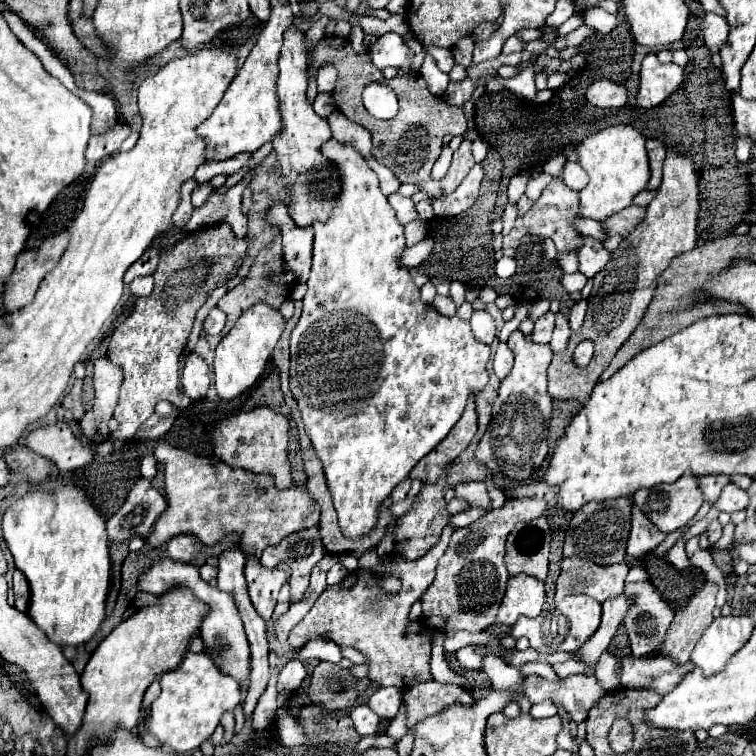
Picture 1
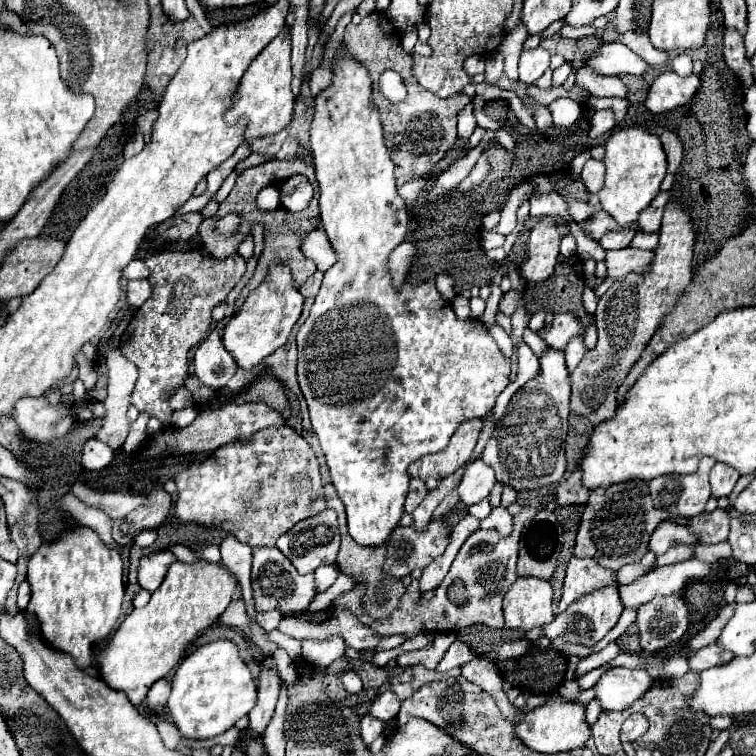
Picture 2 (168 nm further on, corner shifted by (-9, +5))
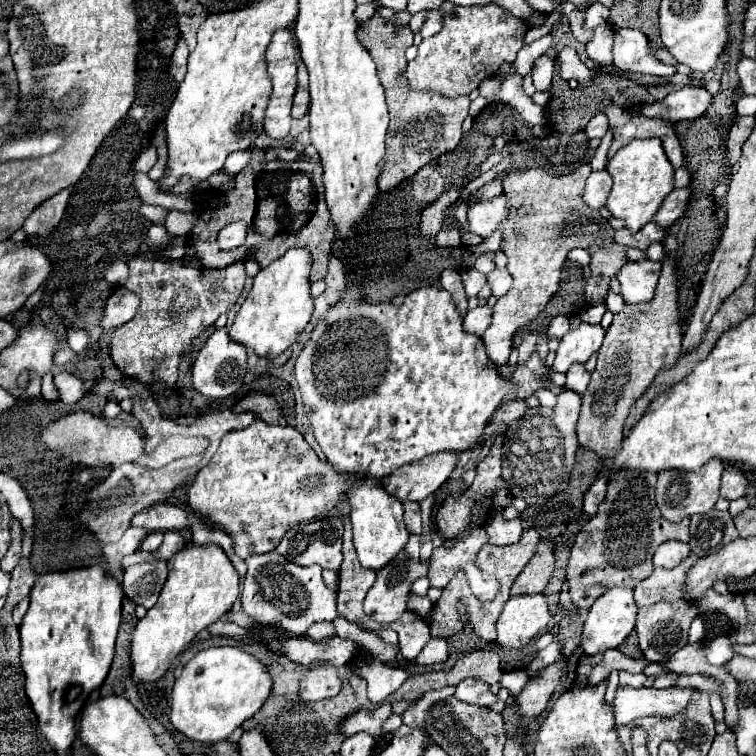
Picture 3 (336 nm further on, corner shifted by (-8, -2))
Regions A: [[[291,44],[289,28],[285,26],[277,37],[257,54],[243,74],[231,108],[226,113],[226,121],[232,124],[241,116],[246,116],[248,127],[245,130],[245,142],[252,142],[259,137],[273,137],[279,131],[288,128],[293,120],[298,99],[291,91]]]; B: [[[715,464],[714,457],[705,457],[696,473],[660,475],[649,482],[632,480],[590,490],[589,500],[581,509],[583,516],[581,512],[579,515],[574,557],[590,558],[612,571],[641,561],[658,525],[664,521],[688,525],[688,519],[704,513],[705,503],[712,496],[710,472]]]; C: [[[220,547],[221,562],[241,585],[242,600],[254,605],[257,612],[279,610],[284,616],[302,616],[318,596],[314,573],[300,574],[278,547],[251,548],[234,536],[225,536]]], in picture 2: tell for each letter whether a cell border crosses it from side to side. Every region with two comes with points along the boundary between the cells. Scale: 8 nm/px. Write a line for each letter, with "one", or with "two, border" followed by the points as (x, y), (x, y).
A: one
B: two, border (648, 482), (651, 500), (657, 507), (682, 514), (687, 519)
C: two, border (252, 548), (250, 583), (254, 604)

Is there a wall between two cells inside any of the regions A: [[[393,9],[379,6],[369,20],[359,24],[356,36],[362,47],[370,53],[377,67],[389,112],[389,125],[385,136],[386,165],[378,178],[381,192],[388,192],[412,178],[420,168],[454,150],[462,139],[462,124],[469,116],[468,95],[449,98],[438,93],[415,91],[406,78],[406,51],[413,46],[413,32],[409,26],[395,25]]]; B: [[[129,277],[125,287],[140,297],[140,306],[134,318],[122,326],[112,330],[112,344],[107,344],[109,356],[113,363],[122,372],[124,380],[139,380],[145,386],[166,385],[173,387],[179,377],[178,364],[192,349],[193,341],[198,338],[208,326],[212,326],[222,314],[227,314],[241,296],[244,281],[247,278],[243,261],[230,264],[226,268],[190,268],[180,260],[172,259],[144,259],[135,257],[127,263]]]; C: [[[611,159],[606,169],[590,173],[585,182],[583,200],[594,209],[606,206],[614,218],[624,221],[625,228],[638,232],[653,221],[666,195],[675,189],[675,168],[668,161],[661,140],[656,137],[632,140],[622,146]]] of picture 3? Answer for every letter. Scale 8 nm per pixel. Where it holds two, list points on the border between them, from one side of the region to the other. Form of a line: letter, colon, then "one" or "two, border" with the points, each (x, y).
A: one
B: one
C: two, border (606, 169), (612, 182), (605, 205)

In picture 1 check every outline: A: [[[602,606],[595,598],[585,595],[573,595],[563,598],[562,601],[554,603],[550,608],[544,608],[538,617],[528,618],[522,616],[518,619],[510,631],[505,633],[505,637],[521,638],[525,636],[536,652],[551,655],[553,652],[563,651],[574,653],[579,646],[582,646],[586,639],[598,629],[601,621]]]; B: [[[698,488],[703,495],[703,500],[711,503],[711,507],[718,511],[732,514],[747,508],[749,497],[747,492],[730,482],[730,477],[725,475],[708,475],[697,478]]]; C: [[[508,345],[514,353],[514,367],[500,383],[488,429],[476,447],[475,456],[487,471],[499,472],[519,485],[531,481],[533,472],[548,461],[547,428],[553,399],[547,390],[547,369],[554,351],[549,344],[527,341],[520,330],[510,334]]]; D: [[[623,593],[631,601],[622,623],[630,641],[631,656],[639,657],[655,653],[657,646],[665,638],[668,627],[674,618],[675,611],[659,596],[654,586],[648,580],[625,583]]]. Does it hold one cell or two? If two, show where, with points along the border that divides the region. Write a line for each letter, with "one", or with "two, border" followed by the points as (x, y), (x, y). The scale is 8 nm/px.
A: one
B: two, border (729, 482), (721, 489), (718, 496), (711, 503)
C: one
D: one

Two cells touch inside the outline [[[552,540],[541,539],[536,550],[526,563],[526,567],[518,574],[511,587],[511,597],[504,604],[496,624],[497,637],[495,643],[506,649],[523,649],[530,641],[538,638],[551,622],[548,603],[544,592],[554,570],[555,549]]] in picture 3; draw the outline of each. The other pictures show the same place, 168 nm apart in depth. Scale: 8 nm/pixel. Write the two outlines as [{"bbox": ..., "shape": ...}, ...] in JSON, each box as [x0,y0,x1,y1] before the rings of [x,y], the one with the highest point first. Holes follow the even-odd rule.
[{"bbox":[511,539,555,595],"shape":[[[541,539],[536,550],[518,574],[511,587],[511,595],[538,594],[544,592],[554,570],[555,549],[552,540]]]},{"bbox":[495,593,551,649],"shape":[[[543,593],[511,595],[498,617],[495,643],[506,649],[523,649],[551,622]]]}]

